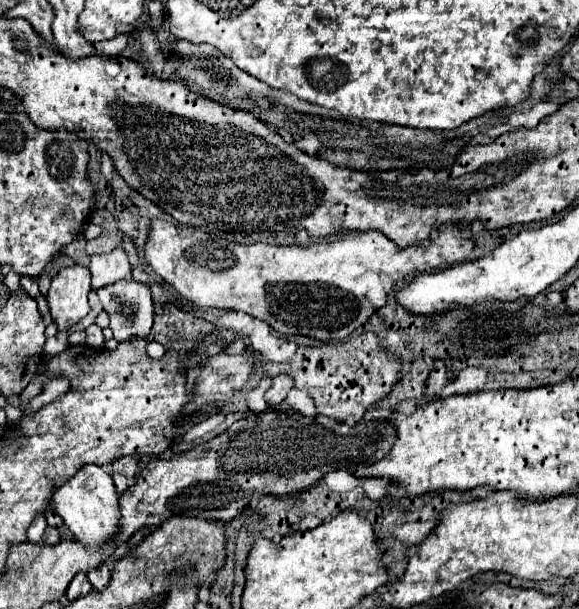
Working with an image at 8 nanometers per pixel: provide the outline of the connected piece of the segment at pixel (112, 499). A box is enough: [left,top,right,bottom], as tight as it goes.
[51,465,119,547]

